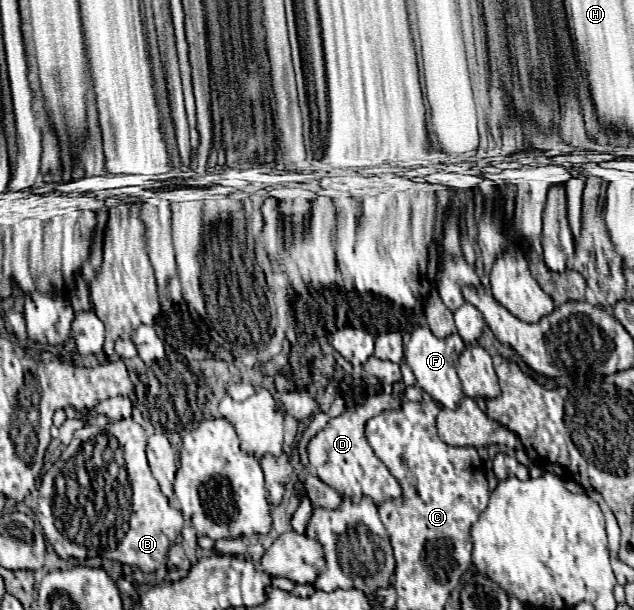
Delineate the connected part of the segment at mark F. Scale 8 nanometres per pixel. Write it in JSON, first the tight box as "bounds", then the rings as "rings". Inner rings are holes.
{"bounds":[404,328,464,408],"rings":[[[416,328],[412,332],[412,340],[404,350],[404,360],[412,368],[418,380],[418,386],[446,408],[456,408],[460,398],[464,396],[460,378],[456,374],[456,358],[458,358],[458,350],[456,350],[454,338],[452,336],[436,338],[428,328]]]}

